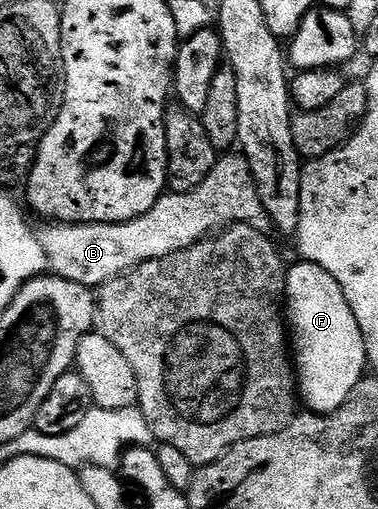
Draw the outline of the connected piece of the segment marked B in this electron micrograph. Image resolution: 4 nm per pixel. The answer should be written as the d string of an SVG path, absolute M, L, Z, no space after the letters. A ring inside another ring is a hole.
M233 155L218 159L211 175L207 175L199 187L186 193L166 192L151 211L130 221L103 225L46 224L41 237L39 233L39 249L44 264L45 261L49 264L48 272L71 283L100 287L151 259L183 251L214 231L235 224L264 226L267 221L265 208L253 184L249 163L244 156L229 156Z

